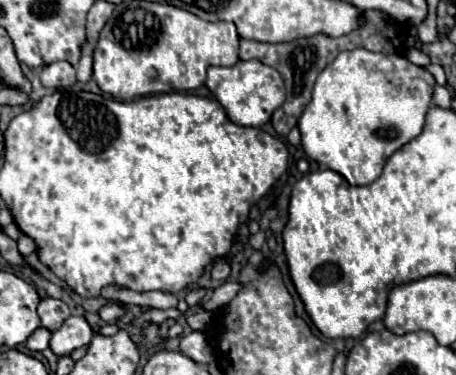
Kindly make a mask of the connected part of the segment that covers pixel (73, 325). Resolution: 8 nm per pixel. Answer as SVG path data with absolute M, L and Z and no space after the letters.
M70 316L56 332L52 332L50 350L58 356L66 356L76 348L90 344L92 328L84 316Z

